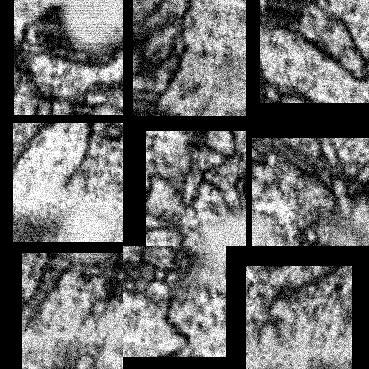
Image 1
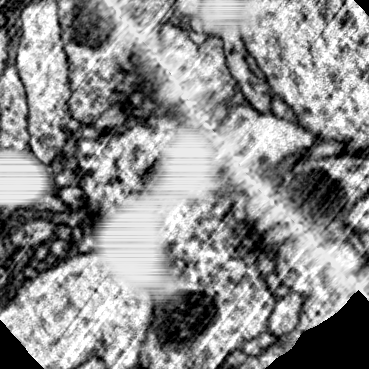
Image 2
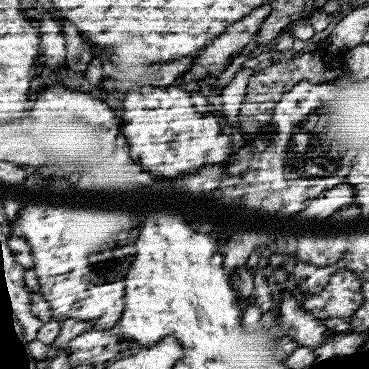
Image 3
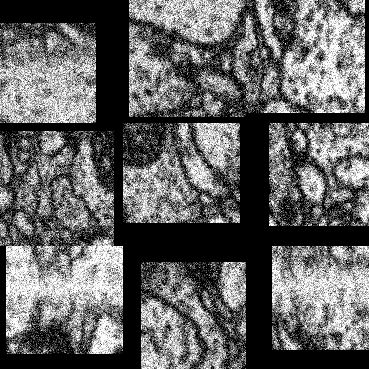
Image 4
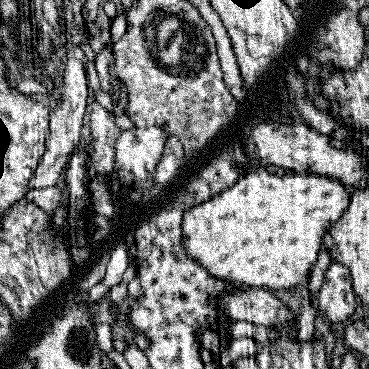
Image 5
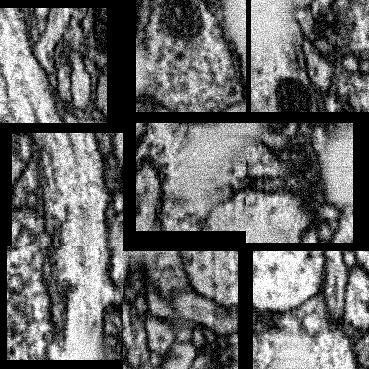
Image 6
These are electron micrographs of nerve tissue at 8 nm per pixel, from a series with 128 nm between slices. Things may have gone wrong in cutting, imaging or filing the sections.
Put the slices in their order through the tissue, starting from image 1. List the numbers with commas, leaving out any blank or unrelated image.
1, 2, 3, 4, 5, 6

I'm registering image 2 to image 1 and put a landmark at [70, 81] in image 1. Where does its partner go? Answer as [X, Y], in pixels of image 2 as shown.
[194, 360]

